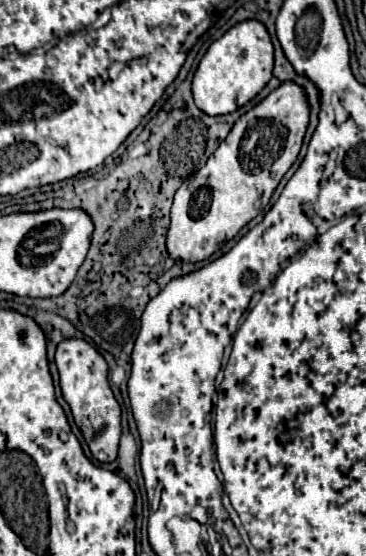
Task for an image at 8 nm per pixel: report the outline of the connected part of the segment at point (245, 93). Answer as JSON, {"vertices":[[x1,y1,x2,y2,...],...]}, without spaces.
{"vertices":[[243,20,215,40,201,58,193,76,193,98,209,116,229,114,257,96,269,82,273,70,273,42,259,20]]}

